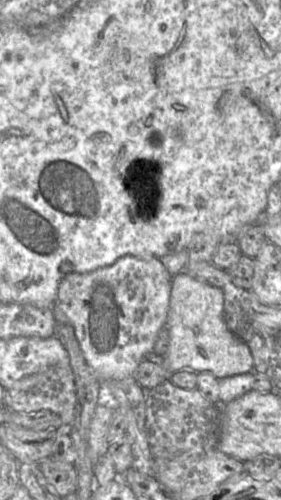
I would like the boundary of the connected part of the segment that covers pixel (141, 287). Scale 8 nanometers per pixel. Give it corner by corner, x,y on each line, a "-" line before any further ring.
126,255
109,266
88,273
69,273
61,280
55,302
51,306
54,317
58,322
69,322
73,326
75,336
88,365
96,372
101,381
122,380
127,377
133,377
134,372
144,355
153,352
156,337
160,329
166,325
172,289
172,278
173,276
169,273
159,258
143,258

